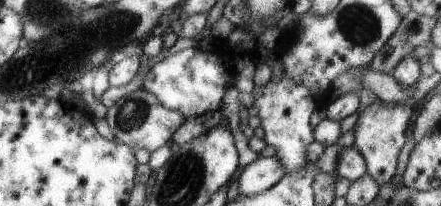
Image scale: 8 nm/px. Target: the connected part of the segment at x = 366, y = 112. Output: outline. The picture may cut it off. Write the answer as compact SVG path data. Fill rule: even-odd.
M376 99L359 112L358 118L352 127L354 139L352 145L363 156L366 163L366 172L378 183L378 188L393 177L397 155L405 141L405 131L409 127L413 111L410 107L397 102L384 102Z

